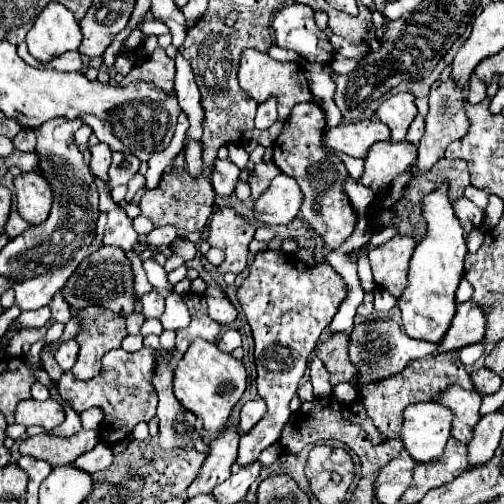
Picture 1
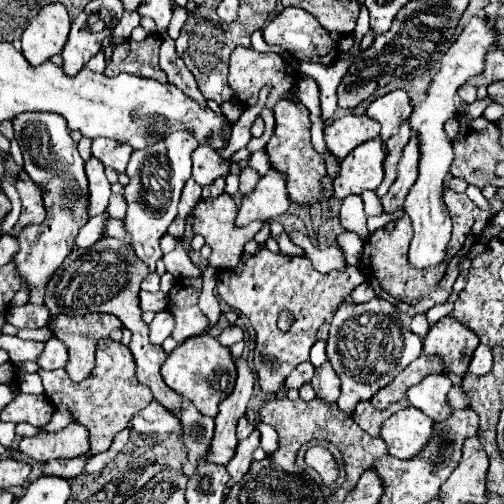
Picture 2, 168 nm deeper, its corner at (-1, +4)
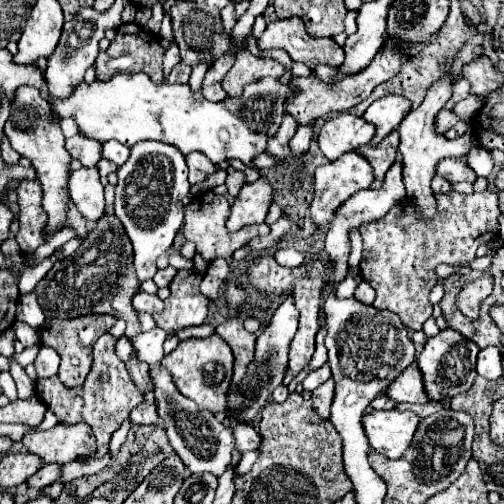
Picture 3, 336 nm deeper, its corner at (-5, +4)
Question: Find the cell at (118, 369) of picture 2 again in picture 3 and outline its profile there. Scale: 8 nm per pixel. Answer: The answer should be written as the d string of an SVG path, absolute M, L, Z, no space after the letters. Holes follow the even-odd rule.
M102 334L96 340L92 370L90 370L86 382L78 388L66 388L56 376L36 380L36 396L40 396L40 400L44 400L44 404L56 414L58 422L64 422L64 424L86 422L94 428L94 436L98 442L98 450L94 454L96 458L102 458L108 452L110 436L130 416L132 408L144 400L142 392L132 384L132 378L130 378L124 362L120 362L120 358L116 356L114 344L116 344L116 338L112 334Z

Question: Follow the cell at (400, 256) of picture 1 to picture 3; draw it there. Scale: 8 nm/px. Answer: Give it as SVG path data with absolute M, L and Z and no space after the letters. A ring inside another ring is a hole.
M446 192L434 194L434 198L436 216L432 220L424 220L416 212L412 200L404 198L400 204L392 206L382 220L358 228L364 240L360 272L362 278L376 290L376 300L372 302L374 308L398 314L402 324L410 330L422 330L422 324L432 314L428 296L436 286L434 268L440 262L468 266L476 256L476 248L498 234L500 210L498 196L494 192Z

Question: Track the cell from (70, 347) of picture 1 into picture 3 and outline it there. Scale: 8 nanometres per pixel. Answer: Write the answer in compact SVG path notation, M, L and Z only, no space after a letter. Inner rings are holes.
M42 346L36 360L34 360L34 366L36 366L38 378L54 376L58 372L58 366L60 366L60 356L50 346Z

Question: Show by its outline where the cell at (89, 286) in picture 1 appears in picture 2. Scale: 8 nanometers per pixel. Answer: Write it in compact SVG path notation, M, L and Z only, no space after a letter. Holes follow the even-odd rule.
M90 246L74 250L64 264L56 270L54 278L48 282L46 288L46 308L50 314L72 314L82 316L90 312L108 312L122 320L122 324L132 330L132 342L128 348L136 360L136 376L140 384L148 386L154 394L154 400L160 402L168 412L178 416L182 412L182 398L164 384L160 376L160 366L168 358L162 346L148 342L148 324L142 320L140 310L140 284L148 276L148 266L136 260L134 252L128 246Z

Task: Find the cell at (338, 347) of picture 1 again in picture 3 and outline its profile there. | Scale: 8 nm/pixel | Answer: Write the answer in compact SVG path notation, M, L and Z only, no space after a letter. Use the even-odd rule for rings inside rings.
M330 378L328 382L324 382L322 386L318 386L312 392L312 406L316 410L316 414L326 420L330 416L330 404L332 404L332 396L334 396L334 380Z

